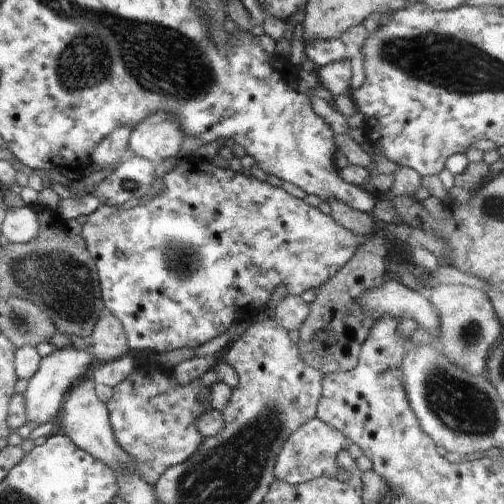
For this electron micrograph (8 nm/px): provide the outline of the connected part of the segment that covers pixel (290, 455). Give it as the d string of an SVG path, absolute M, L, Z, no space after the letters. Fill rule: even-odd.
M314 417L284 441L276 457L275 476L292 486L322 475L347 481L349 474L336 462L339 450L347 445L346 437L340 431Z

